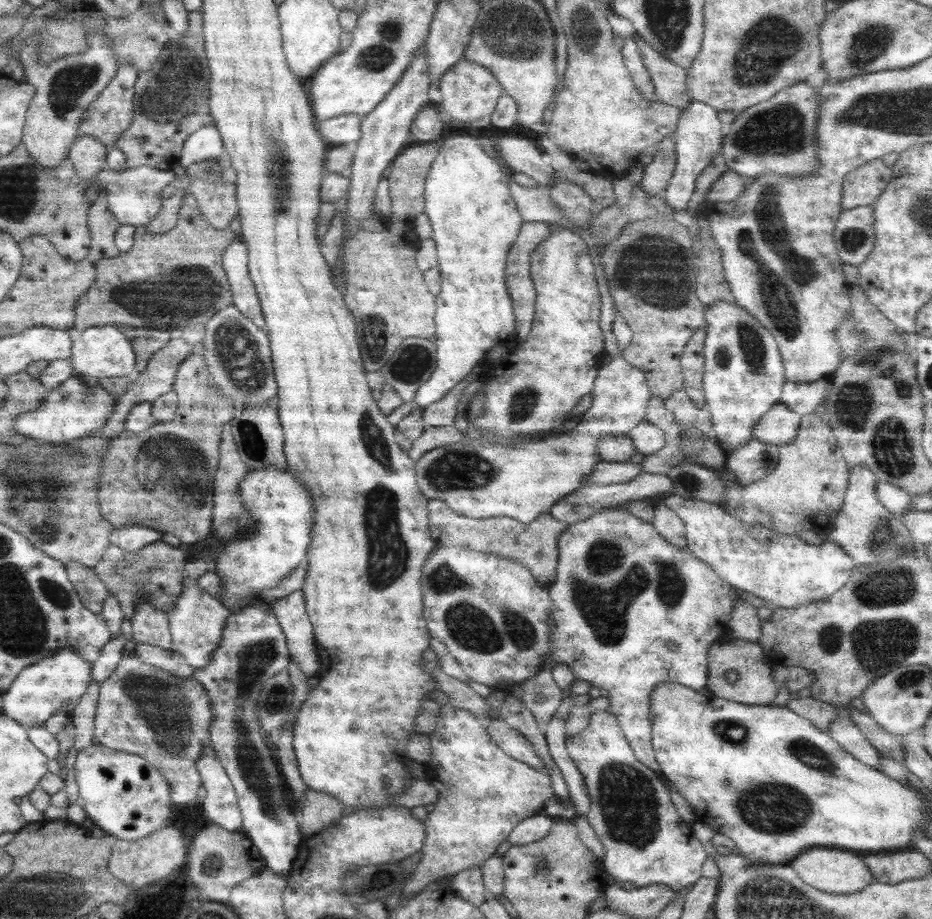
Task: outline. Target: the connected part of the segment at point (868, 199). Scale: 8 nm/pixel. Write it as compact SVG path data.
M881 159L867 162L851 170L843 182L842 211L872 205L892 178L890 163Z

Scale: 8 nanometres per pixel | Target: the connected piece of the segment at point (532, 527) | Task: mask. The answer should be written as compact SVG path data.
M440 500L428 501L429 533L437 544L443 546L461 546L494 553L500 558L518 562L524 566L536 580L544 586L554 582L556 578L557 542L560 534L568 526L557 521L550 512L543 512L536 520L524 524L510 517L470 518L455 513Z

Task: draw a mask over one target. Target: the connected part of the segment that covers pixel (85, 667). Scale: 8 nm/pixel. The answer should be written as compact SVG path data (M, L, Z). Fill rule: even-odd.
M60 649L55 655L47 656L19 672L11 687L1 695L1 712L19 722L25 729L44 726L44 722L58 712L70 715L92 681L92 667L74 649Z

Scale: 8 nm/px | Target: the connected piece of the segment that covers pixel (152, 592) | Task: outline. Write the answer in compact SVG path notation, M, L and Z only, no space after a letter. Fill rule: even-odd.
M162 540L147 544L136 553L111 544L106 547L93 572L107 586L108 594L112 593L117 598L123 616L130 620L140 599L148 599L158 610L168 614L182 593L185 583L184 568L187 564L185 557L184 550L170 546Z

